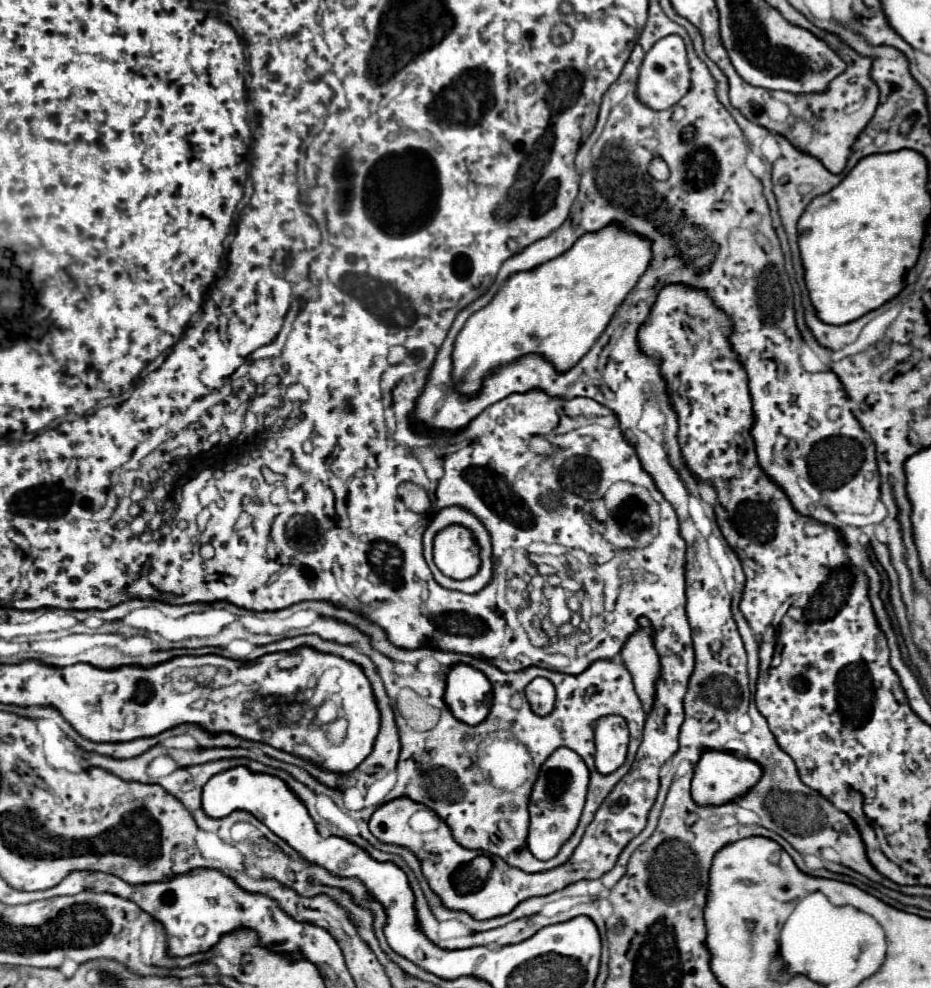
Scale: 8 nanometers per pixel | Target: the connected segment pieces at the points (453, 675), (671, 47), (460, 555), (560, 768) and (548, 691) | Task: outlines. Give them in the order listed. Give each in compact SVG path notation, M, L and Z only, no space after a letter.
M468 664L448 668L442 700L456 720L470 726L484 722L490 714L492 698L492 684L480 670Z
M676 34L660 38L650 48L650 52L642 62L640 76L638 76L638 98L654 110L666 110L674 106L688 92L688 88L690 88L690 70L688 70L684 40Z
M450 524L434 536L434 562L452 580L466 580L480 570L480 546L466 526Z
M558 748L540 768L540 776L530 796L530 830L528 848L538 860L550 860L558 854L562 844L574 834L588 792L588 766L582 756L570 748Z
M534 678L526 686L526 696L530 702L530 708L538 716L546 716L552 712L552 704L555 704L556 692L550 680L546 678Z

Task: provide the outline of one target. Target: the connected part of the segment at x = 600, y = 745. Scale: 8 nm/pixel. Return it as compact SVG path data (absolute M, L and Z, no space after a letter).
M604 716L594 726L596 734L596 770L610 774L626 760L628 728L620 716Z

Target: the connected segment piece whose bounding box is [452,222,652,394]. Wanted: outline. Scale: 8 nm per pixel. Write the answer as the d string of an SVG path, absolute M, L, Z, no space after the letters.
M610 222L608 226L596 232L588 232L580 236L572 244L572 248L566 250L562 256L556 256L554 260L548 260L532 270L512 274L496 292L492 302L482 310L474 312L466 320L464 328L460 330L454 342L452 374L456 388L462 394L474 394L480 390L482 380L490 372L530 352L538 352L546 356L550 362L554 362L558 372L566 372L592 348L598 336L606 330L608 322L624 302L626 294L646 272L650 260L652 260L652 242L648 238L640 236L634 230L626 230L620 222Z

